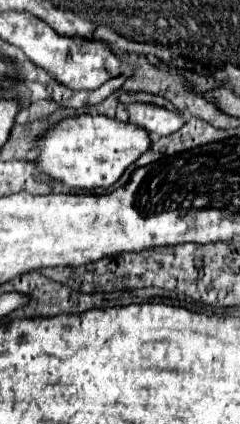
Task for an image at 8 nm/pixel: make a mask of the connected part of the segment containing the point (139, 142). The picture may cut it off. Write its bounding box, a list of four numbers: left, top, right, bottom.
[37,115,149,187]

